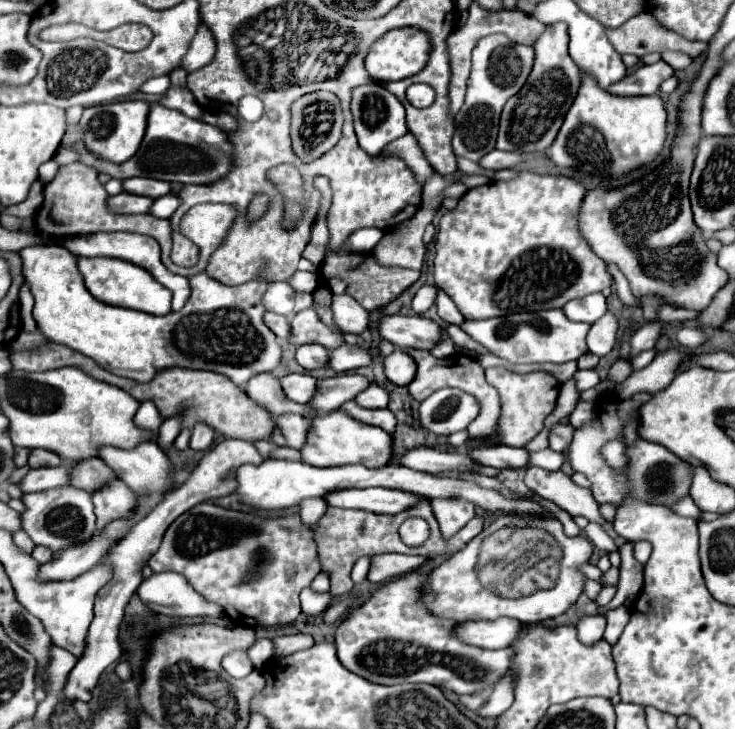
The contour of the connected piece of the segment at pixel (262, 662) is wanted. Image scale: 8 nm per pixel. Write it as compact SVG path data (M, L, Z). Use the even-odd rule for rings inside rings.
M258 638L258 640L248 648L248 656L250 656L254 668L266 666L266 662L272 658L272 650L274 650L272 640L268 640L268 638Z

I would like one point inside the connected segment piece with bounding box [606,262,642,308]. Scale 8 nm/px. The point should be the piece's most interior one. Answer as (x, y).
(622, 290)

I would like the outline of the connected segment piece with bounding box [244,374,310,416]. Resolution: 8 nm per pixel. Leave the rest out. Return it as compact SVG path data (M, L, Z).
M272 374L254 376L246 384L244 390L246 390L246 394L250 394L250 398L254 398L254 402L258 402L260 406L266 406L266 410L270 410L270 414L274 414L274 416L284 414L284 412L296 412L302 416L310 416L308 406L296 404L284 396L278 380Z

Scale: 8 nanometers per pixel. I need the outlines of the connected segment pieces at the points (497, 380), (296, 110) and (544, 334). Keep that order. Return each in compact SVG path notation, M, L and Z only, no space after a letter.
M486 368L486 380L492 384L502 400L502 418L500 418L500 430L502 430L502 444L506 446L524 446L528 440L532 440L542 428L546 416L554 410L560 384L558 380L548 372L530 372L530 374L514 374L506 368Z
M332 92L304 94L302 98L298 98L292 104L290 114L292 114L292 128L290 128L292 150L302 162L312 162L338 144L338 140L342 136L344 114L342 114L342 106L340 106L340 100L336 94L332 94Z
M560 308L502 316L502 318L488 318L488 320L474 320L474 322L460 324L460 328L470 338L474 338L482 346L486 346L494 356L506 358L510 362L562 364L568 360L578 360L582 354L588 352L586 334L590 330L590 324L568 320Z

